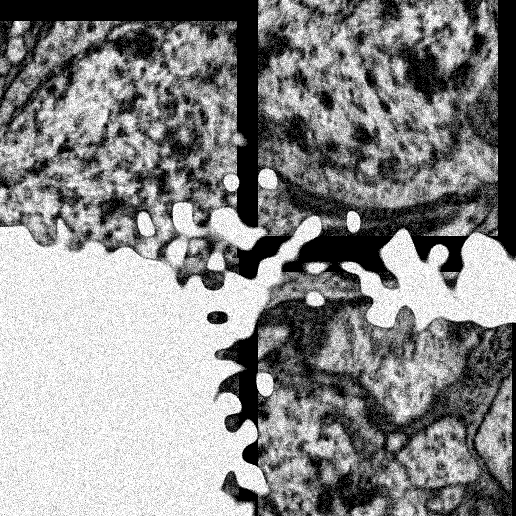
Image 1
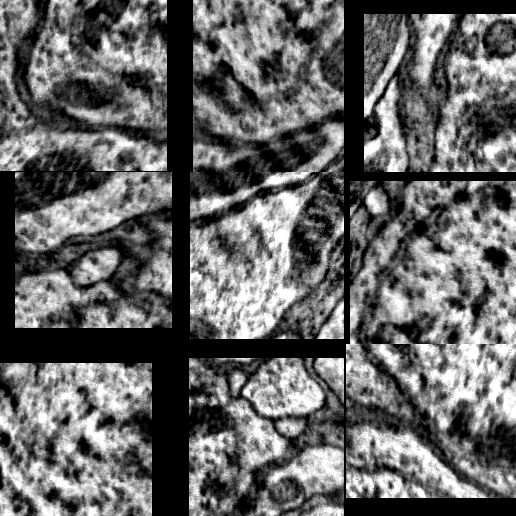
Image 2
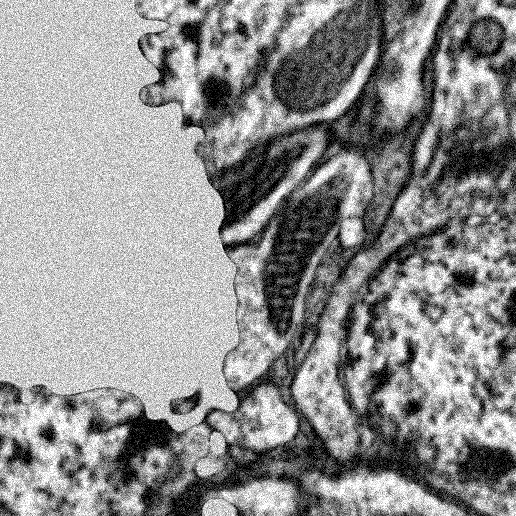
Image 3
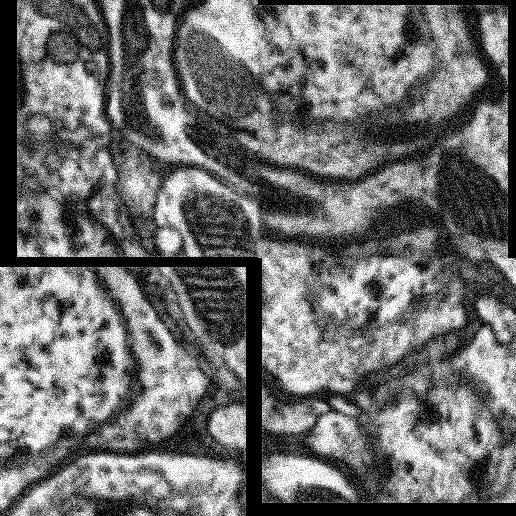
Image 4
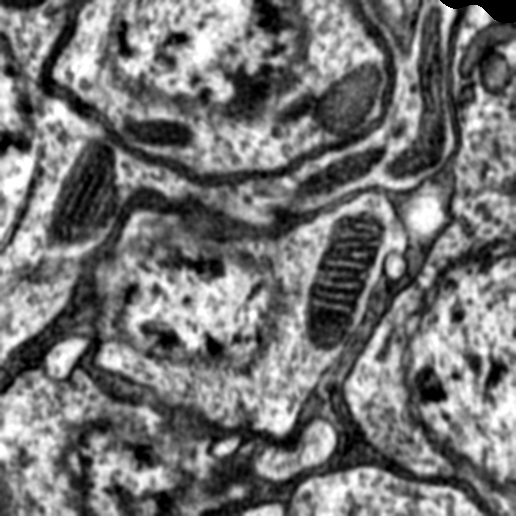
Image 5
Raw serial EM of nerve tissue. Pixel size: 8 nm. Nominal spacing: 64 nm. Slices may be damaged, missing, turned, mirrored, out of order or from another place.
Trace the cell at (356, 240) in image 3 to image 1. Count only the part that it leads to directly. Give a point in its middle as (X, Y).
(16, 52)

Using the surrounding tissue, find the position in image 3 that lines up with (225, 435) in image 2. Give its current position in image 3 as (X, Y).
(175, 450)

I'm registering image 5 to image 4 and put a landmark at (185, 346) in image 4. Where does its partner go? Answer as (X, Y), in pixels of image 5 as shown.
(356, 354)

